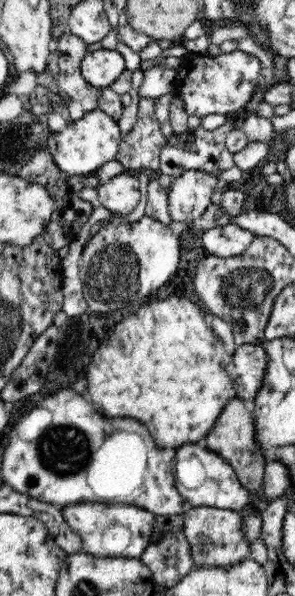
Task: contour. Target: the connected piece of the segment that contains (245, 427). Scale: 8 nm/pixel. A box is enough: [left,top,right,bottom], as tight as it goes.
[205,396,272,515]

